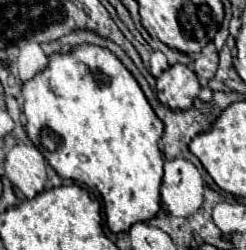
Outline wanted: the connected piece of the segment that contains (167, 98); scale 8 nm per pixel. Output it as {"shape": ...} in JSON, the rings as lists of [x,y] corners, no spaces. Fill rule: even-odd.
{"shape":[[[182,63],[168,67],[156,79],[156,95],[170,109],[184,111],[184,109],[192,107],[198,93],[200,93],[200,83],[198,83],[196,73],[190,71]]]}

